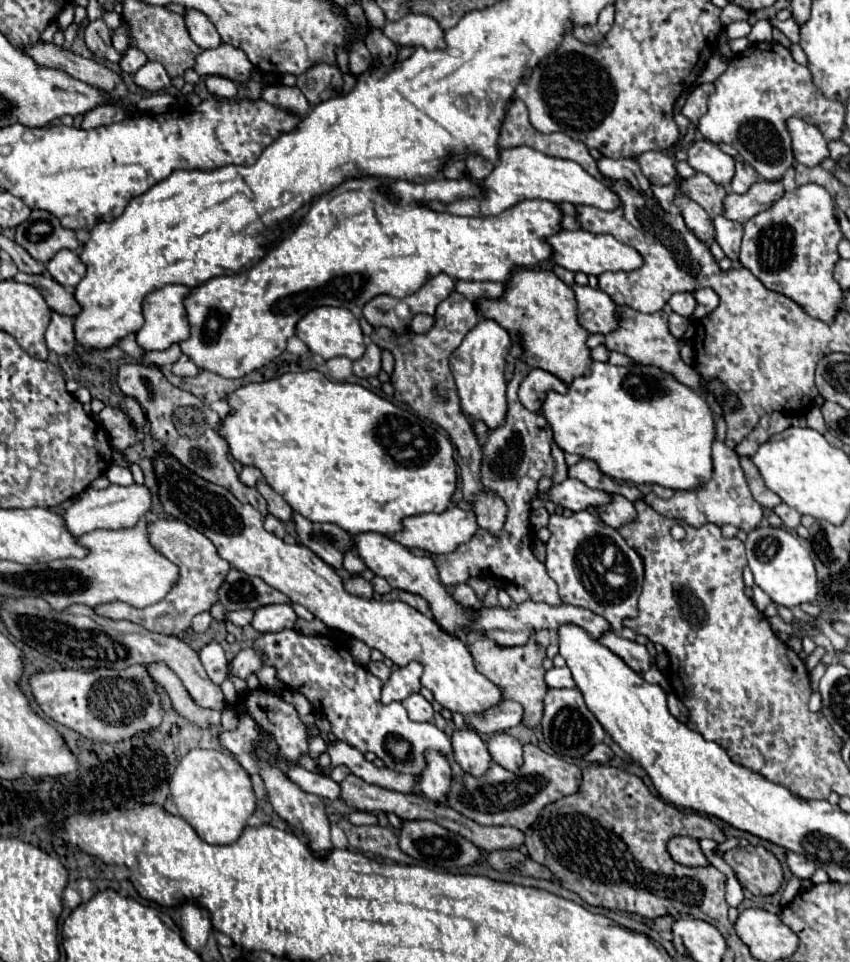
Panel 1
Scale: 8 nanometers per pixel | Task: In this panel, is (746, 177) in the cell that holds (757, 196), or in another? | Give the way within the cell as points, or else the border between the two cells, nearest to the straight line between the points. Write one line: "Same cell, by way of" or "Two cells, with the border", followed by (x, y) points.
Two cells, with the border (728, 191), (738, 193), (738, 195), (743, 196), (744, 193), (747, 193), (752, 188), (752, 185), (755, 185), (759, 180), (762, 179)

